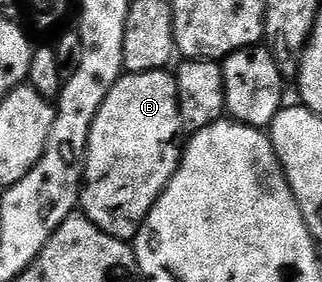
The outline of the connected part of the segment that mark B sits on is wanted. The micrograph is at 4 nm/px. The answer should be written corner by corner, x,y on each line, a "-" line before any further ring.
169,71
131,72
120,77
116,86
108,90
108,98
104,98
92,122
80,193
81,215
87,216
97,228
117,240
133,241
146,221
146,215
158,201
158,195
165,190
166,183
178,168
184,151
183,145
178,145
181,136
184,136
184,129
178,109
178,91

